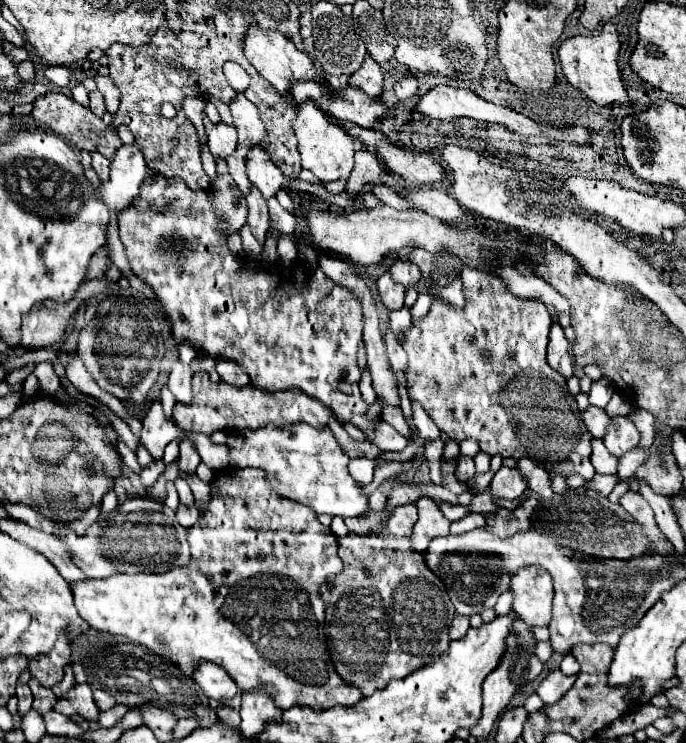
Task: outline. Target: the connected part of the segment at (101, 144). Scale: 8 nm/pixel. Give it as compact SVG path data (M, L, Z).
M47 93L47 95L41 95L33 101L33 111L31 111L31 119L37 123L37 125L45 125L47 129L51 129L55 135L67 139L71 145L75 145L77 149L83 149L83 151L99 151L101 155L105 155L107 159L113 159L115 157L115 151L123 145L119 135L117 135L117 129L115 127L107 127L103 123L101 117L93 115L91 109L75 103L71 97L63 95L63 93Z

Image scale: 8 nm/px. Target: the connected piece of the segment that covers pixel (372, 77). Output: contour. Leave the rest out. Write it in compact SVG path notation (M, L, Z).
M365 55L361 69L355 71L353 75L349 75L349 83L353 87L359 87L361 91L365 91L369 97L379 97L381 87L383 87L383 73L381 73L377 61L373 61L371 55Z

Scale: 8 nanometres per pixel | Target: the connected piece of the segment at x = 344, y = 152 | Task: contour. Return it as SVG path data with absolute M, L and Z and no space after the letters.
M303 101L297 105L297 117L293 121L295 135L299 139L299 153L301 153L301 165L309 169L313 175L319 177L319 181L329 183L337 179L347 179L353 169L353 153L355 153L355 141L353 137L333 119L321 111L321 107L315 101Z

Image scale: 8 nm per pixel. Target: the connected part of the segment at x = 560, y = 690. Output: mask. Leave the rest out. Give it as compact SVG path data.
M555 669L541 681L537 695L543 699L545 705L553 705L571 689L573 683L575 683L575 677L565 677L559 669Z

